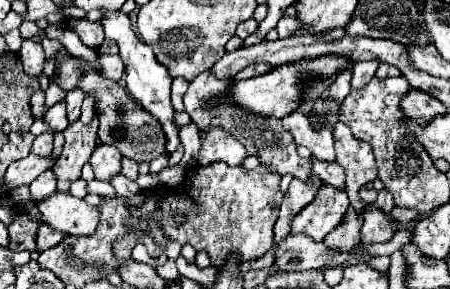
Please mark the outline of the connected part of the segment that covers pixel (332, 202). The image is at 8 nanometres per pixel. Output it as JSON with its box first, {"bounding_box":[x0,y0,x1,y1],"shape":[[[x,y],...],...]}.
{"bounding_box":[290,183,346,241],"shape":[[[324,183],[314,201],[294,215],[290,233],[302,233],[322,241],[342,221],[346,203],[346,191],[336,191],[336,187],[328,187]]]}

